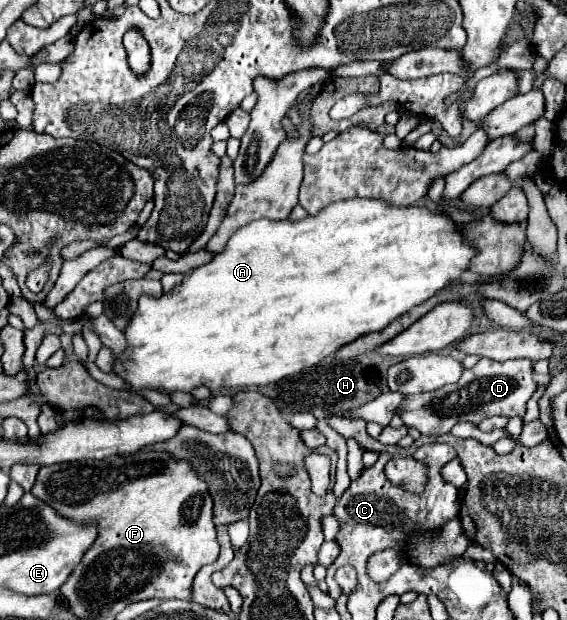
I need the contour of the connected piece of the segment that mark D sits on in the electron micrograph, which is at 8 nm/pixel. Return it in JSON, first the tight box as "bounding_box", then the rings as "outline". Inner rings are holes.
{"bounding_box":[398,359,536,435],"outline":[[[480,359],[472,369],[466,369],[462,373],[458,383],[444,385],[424,395],[408,395],[404,411],[398,413],[406,425],[416,427],[422,435],[450,433],[450,429],[460,421],[470,421],[478,425],[482,419],[492,415],[524,417],[526,401],[536,391],[536,381],[532,373],[534,371],[530,359],[512,359],[504,363],[492,359]]]}

